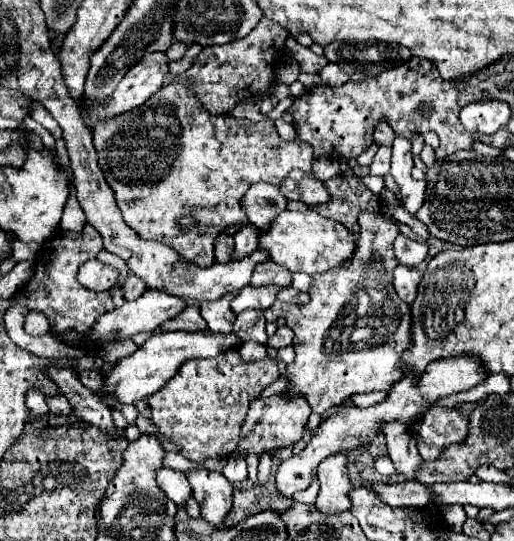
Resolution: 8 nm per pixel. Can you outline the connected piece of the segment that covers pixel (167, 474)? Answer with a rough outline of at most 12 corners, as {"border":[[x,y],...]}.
{"border":[[157,469],[157,485],[177,505],[191,495],[185,473]]}

